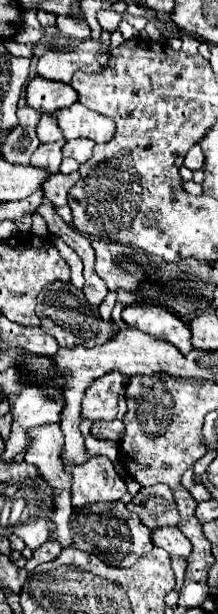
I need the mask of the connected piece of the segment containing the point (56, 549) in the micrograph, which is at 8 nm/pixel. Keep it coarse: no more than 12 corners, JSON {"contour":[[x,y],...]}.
{"contour":[[45,543],[27,561],[33,571],[39,563],[53,561],[61,553],[59,543]]}

